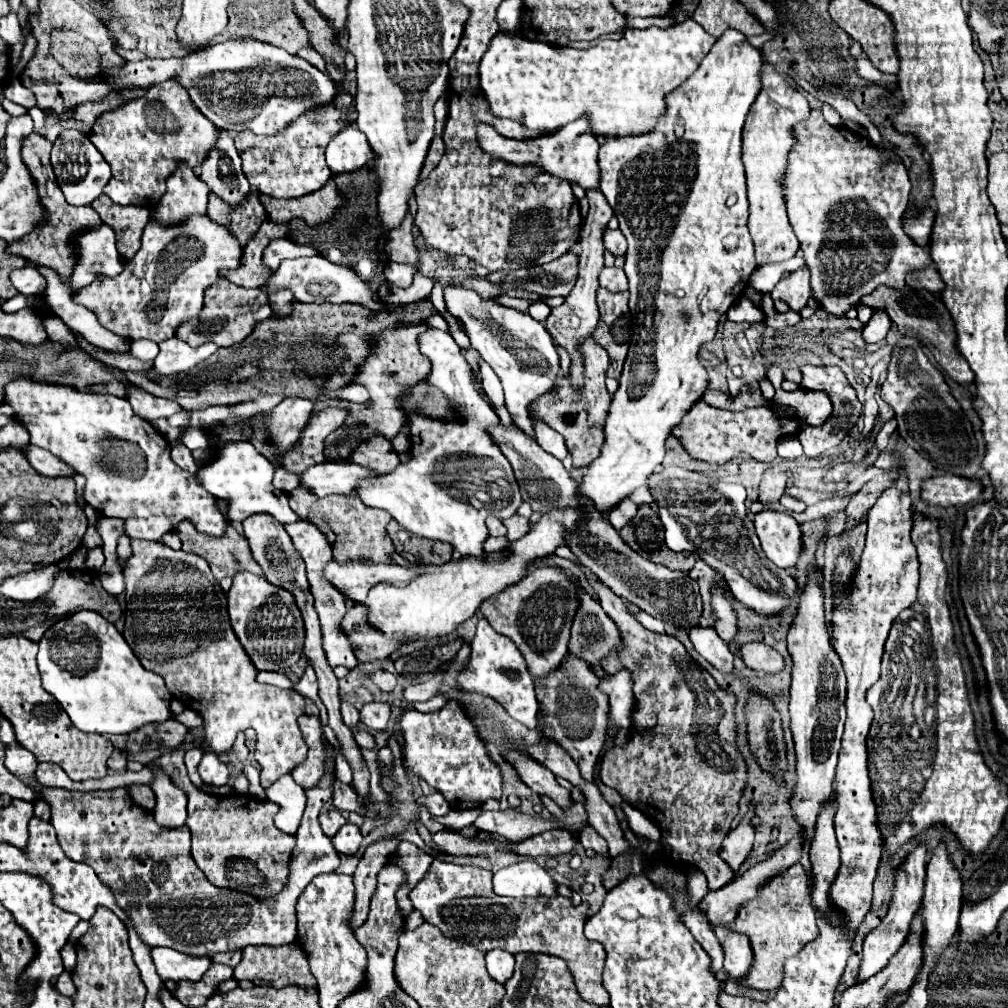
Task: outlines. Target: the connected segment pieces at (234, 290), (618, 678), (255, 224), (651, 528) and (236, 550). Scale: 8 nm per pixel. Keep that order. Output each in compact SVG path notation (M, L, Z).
M220 279L216 285L206 289L204 309L200 311L200 315L194 317L192 321L184 323L176 331L176 337L180 337L182 341L186 341L192 347L198 347L198 345L208 343L208 341L216 343L218 347L230 347L230 345L244 341L254 331L254 327L260 321L268 319L270 315L272 315L272 307L270 307L268 295L264 291L244 289L244 287L230 283L228 279Z
M622 669L614 675L606 673L600 679L600 691L608 695L608 731L632 727L632 711L636 709L636 695L632 691L632 673Z
M252 191L248 195L248 199L240 207L230 207L220 197L216 197L216 195L210 193L208 217L212 221L228 227L232 231L232 235L236 237L236 241L242 247L246 247L248 239L252 239L252 235L258 231L260 223L264 223L266 211L264 211L264 207L258 201L256 191Z
M634 517L620 529L620 537L644 559L672 567L676 571L690 571L694 567L694 555L688 551L674 553L664 543L664 529L660 517Z
M216 499L216 503L218 503L218 507L220 507L220 511L222 511L222 515L224 515L224 519L226 519L226 531L224 531L224 535L220 535L220 537L216 537L216 539L212 539L210 535L200 535L200 533L192 527L192 523L188 523L188 519L184 519L184 523L180 523L180 525L176 527L176 533L178 533L180 541L182 541L182 551L194 553L194 555L200 555L202 559L206 559L208 565L210 565L210 569L212 569L214 579L218 579L218 581L220 581L222 577L232 577L232 575L238 573L238 571L250 571L250 573L262 575L260 565L252 559L252 553L250 553L250 547L248 547L248 539L244 539L244 535L240 535L240 533L232 527L232 523L230 523L230 519L228 519L228 503L224 503L222 499Z

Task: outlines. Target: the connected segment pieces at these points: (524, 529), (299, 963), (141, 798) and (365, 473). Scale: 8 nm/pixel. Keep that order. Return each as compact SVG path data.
M512 515L512 517L504 519L502 523L504 523L506 529L508 529L508 535L506 535L506 537L508 537L510 541L516 541L516 539L520 539L522 535L526 535L526 533L530 531L530 521L524 519L524 517L520 517L520 515Z
M294 943L290 945L256 945L256 947L246 947L242 951L242 961L234 969L234 977L238 981L248 979L254 985L262 987L286 987L286 985L298 985L298 987L316 987L316 979L312 977L308 969L308 959L302 949L298 949Z
M132 785L130 795L136 805L140 805L148 811L152 811L156 805L156 795L152 795L152 789L148 785Z
M336 461L336 463L320 463L306 469L300 475L300 483L312 489L312 493L316 493L318 497L326 497L332 493L354 495L356 483L360 483L360 479L376 479L376 475L380 473L372 471L370 467Z

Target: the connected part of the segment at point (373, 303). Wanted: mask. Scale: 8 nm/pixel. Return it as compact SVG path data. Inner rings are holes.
M322 255L314 257L300 257L300 259L284 259L276 271L266 279L266 283L260 287L266 293L288 289L292 291L294 299L300 303L360 303L368 309L382 309L378 295L370 291L370 287L348 267L340 267Z

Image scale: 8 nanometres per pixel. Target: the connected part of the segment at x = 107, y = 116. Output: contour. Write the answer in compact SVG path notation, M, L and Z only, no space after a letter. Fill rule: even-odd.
M168 79L100 115L88 137L112 167L112 179L104 193L120 205L152 209L166 191L168 175L180 163L188 163L194 169L208 159L208 151L216 143L216 131L220 129L200 113L188 91L176 79Z

